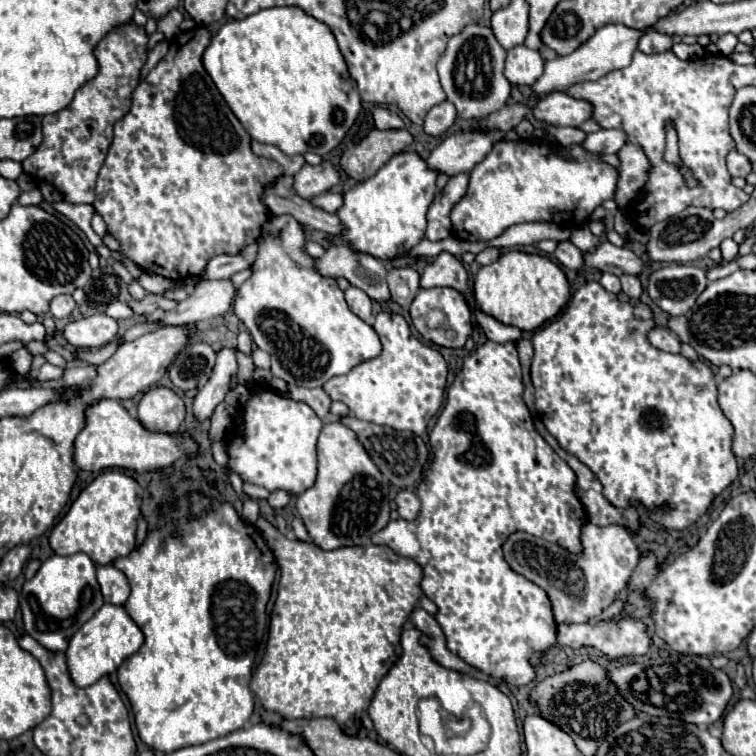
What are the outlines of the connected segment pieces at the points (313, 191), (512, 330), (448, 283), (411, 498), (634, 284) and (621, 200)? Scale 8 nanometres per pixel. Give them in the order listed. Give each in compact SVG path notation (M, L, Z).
M322 161L316 167L306 163L304 169L300 169L294 175L294 191L302 199L312 199L312 197L328 191L330 187L334 187L338 181L340 181L340 175L332 167L332 163Z
M482 311L476 313L476 319L478 319L482 331L486 333L486 337L492 339L492 341L496 341L496 343L506 343L506 341L514 341L514 343L516 343L516 341L520 341L522 335L524 335L518 327L504 325L504 323L496 321L494 317L482 313Z
M442 251L434 263L426 265L422 277L420 277L420 287L454 287L464 293L464 297L470 297L468 289L468 273L460 259L456 259L452 253Z
M408 489L398 491L396 505L398 505L398 515L402 519L406 519L406 521L416 519L416 515L420 513L420 501L418 501L418 497L416 497L414 491L408 491Z
M622 275L620 277L620 281L622 281L622 291L630 297L630 299L640 299L640 295L642 295L642 291L644 291L644 287L642 287L642 283L640 283L640 279L638 277L632 277L632 275Z
M626 143L618 155L622 161L622 167L618 169L620 181L618 181L618 191L616 191L616 203L618 207L626 207L648 181L650 161L644 155L644 151L632 143Z

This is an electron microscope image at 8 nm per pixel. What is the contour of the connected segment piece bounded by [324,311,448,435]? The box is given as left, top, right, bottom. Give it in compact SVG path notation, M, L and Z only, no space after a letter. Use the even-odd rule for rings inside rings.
M380 311L372 327L382 341L382 353L352 367L346 375L332 377L324 385L324 391L332 397L332 401L346 403L350 411L362 421L424 435L428 421L436 415L445 400L448 377L446 361L436 349L416 339L406 319L398 313Z

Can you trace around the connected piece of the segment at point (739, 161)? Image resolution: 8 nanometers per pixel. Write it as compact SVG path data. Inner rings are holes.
M732 149L732 151L728 153L728 157L726 157L726 167L728 167L728 171L730 171L732 177L746 177L746 175L752 171L750 161L748 161L744 155L736 153L736 149Z

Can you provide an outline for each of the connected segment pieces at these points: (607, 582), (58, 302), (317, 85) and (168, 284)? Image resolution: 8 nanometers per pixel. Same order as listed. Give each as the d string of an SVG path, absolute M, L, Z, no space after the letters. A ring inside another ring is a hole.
M586 523L582 529L582 545L584 555L578 557L552 545L544 539L532 537L528 533L512 533L504 543L504 559L506 563L526 579L540 585L550 601L554 619L568 623L586 623L598 617L610 603L618 597L620 591L626 589L634 567L638 565L638 549L624 527L596 527Z
M60 295L60 297L54 297L52 299L50 315L56 317L56 319L62 319L62 317L72 315L74 309L76 309L76 301L72 299L72 295Z
M270 7L246 19L228 21L204 51L204 67L250 137L276 145L286 155L302 155L306 151L330 153L350 131L362 107L356 81L352 83L350 79L330 27L300 7Z
M142 273L140 281L138 281L148 293L164 293L166 289L172 289L172 281L168 281L166 277L154 275L154 273Z

